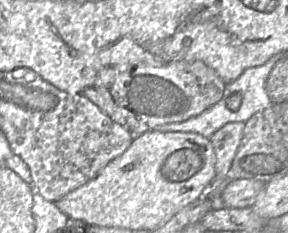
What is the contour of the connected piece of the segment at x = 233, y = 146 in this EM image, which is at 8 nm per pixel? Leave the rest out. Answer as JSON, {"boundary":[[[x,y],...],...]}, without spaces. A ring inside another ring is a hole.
{"boundary":[[[231,122],[210,137],[215,153],[215,179],[224,179],[238,150],[245,123]]]}

